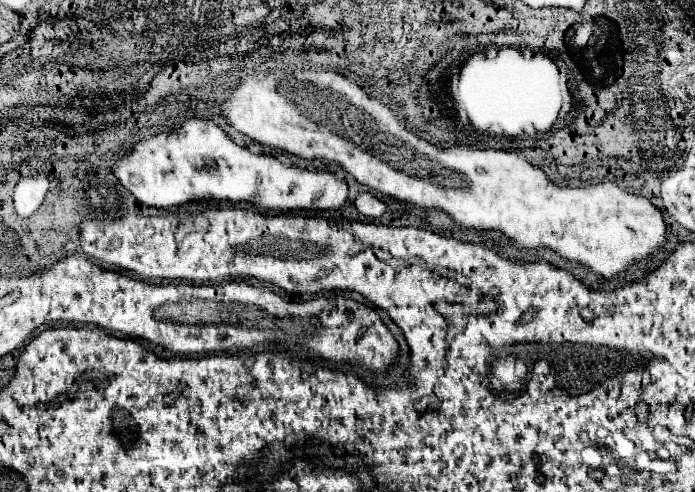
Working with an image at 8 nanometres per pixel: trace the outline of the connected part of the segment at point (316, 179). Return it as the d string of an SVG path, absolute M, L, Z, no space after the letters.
M187 120L183 128L171 134L157 134L145 142L139 142L125 158L121 158L113 166L115 176L119 178L121 186L125 186L141 204L171 210L177 206L187 204L189 200L197 200L203 194L215 194L219 202L249 202L265 210L275 212L293 212L293 210L341 210L349 188L345 180L335 178L331 172L311 172L297 166L285 166L275 156L267 154L253 154L251 150L237 146L227 134L213 122L213 120Z

